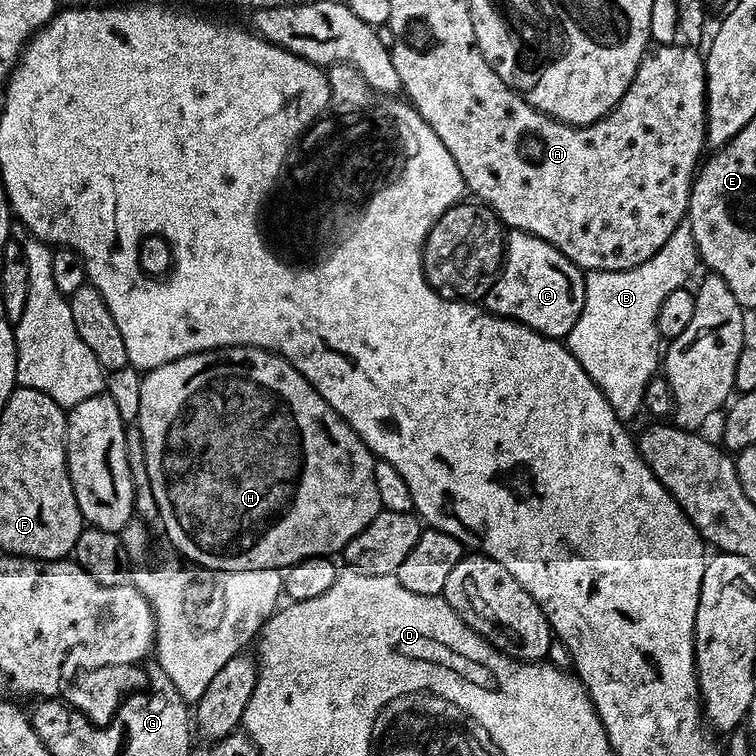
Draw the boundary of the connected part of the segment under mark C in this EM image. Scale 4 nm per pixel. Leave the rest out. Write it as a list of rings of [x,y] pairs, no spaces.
[[[512,230],[506,236],[500,275],[485,294],[482,304],[495,316],[517,320],[544,336],[564,338],[574,322],[578,322],[578,314],[582,314],[584,278],[582,269],[554,245],[529,232]]]

